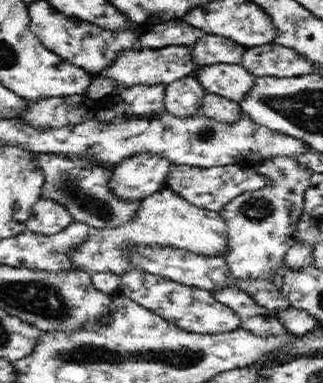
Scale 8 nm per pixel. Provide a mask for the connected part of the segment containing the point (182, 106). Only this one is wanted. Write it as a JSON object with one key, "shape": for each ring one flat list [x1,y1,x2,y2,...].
{"shape":[[196,74,178,77,165,85,166,109,176,115,199,113,198,105,206,92]]}

